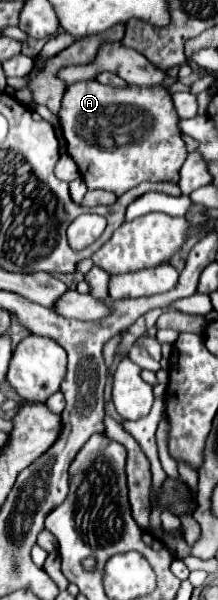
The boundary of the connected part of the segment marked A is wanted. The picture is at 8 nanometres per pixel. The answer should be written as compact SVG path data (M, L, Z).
M95 79L77 81L67 87L61 103L61 127L67 141L67 153L79 167L79 173L89 189L105 189L123 195L141 181L179 181L179 169L187 159L181 139L179 117L165 87L111 87Z

